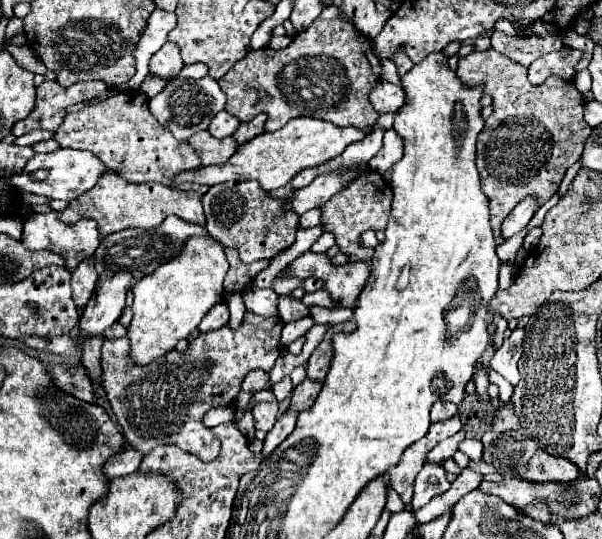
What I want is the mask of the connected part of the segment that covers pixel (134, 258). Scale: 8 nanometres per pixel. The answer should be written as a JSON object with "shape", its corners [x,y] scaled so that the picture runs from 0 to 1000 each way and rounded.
{"shape":[[[277,403],[261,425],[254,429],[238,429],[238,425],[208,425],[208,429],[194,429],[188,436],[178,436],[174,443],[168,443],[168,455],[158,466],[158,499],[164,506],[164,521],[161,532],[154,540],[154,551],[148,555],[138,588],[131,596],[131,618],[125,625],[118,622],[101,622],[101,625],[48,625],[38,629],[38,636],[45,644],[55,647],[71,647],[81,651],[95,662],[105,666],[108,677],[128,677],[135,670],[135,655],[138,655],[138,640],[148,629],[158,625],[171,625],[171,614],[178,607],[184,607],[198,584],[204,581],[208,570],[208,547],[211,540],[241,510],[254,506],[264,492],[284,484],[287,477],[294,477],[301,469],[301,462],[307,458],[307,451],[317,440],[347,440],[344,425],[334,417],[321,417],[321,414],[307,414],[297,403]]]}

